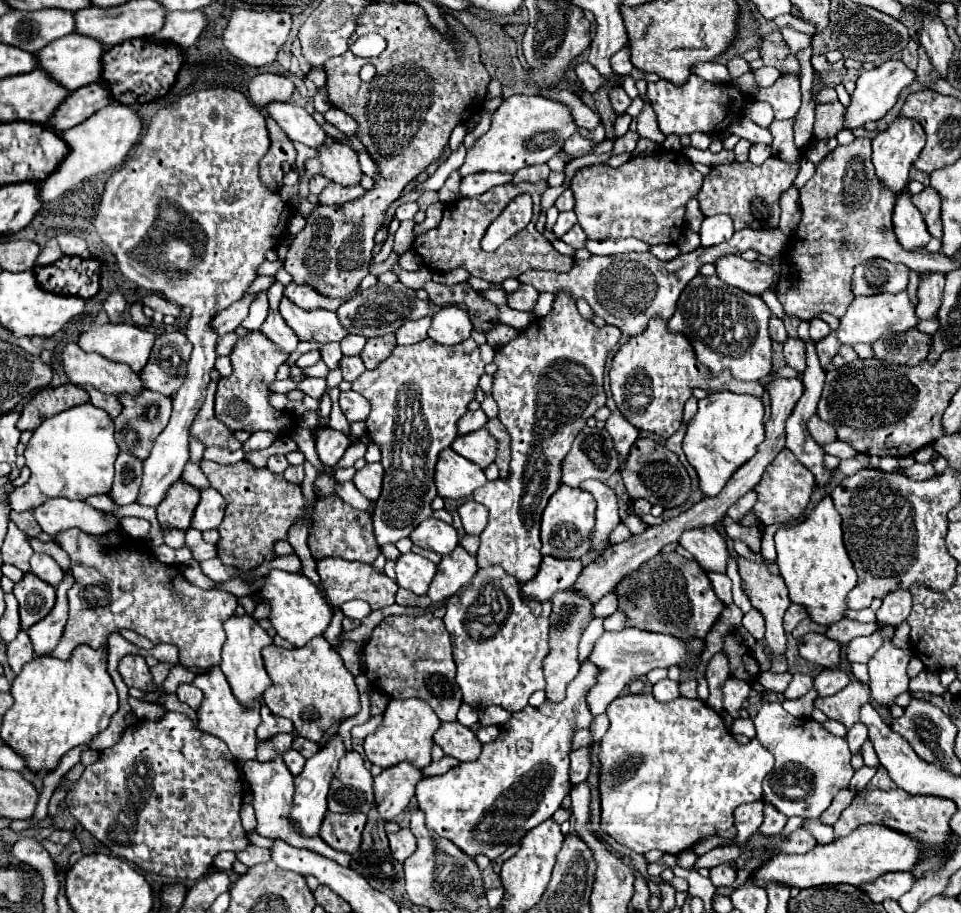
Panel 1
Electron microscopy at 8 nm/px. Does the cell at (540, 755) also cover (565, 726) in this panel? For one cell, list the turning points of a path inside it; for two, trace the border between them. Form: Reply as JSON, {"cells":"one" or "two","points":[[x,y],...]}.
{"cells":"one","points":[[550,739]]}

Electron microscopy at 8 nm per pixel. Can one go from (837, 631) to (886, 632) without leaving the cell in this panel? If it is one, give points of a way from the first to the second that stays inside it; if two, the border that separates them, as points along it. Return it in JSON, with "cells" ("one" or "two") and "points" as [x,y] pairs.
{"cells":"two","points":[[847,646],[850,644],[850,641],[852,641],[852,639],[855,639],[859,636],[872,635],[872,633],[875,633],[879,628]]}

